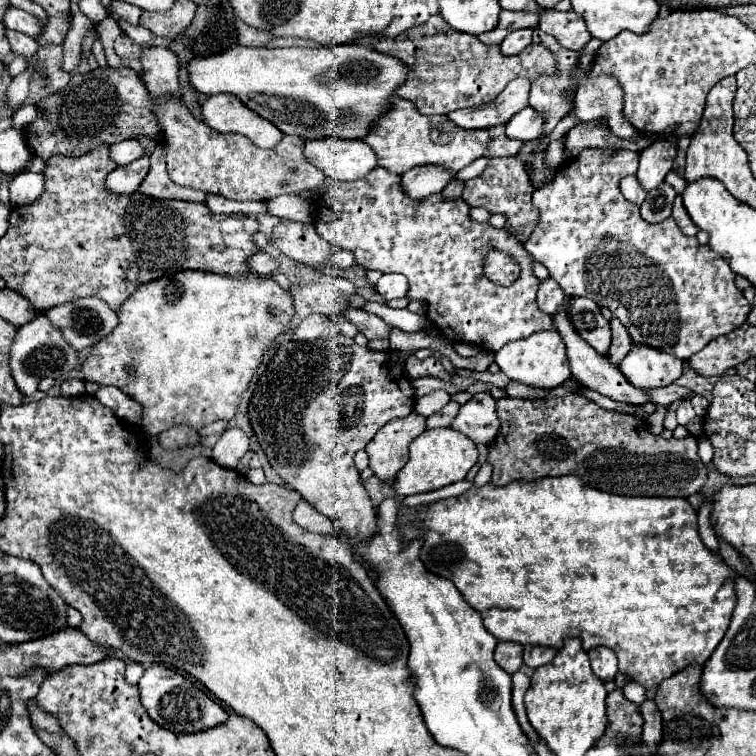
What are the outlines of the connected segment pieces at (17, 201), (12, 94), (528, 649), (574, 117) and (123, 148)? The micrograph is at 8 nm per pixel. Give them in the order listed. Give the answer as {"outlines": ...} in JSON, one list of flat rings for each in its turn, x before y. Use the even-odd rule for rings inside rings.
{"outlines":[[[18,173,10,181,10,203,16,207,34,203,44,193,44,175,42,173]],[[30,65,22,75,18,75,18,77,12,79,12,83,10,83,8,91,6,91,6,97,8,97,8,101,10,101,12,107,20,105,26,99,26,95,28,95,28,83,30,83,32,73,34,73,34,67]],[[526,645,524,647,524,663,532,669,538,669,554,659,558,651,554,647,538,647,538,645]],[[583,55,578,63,580,67,584,67,584,75,582,75,582,81,580,81,580,87,578,87,578,93,576,93,576,111,568,117,564,117,564,121,560,121,560,125,556,127,556,131,552,131,548,135,548,139,558,139,558,135,566,135,576,123,580,123,582,119,584,121,596,121,596,119,608,119,608,124,612,132,620,138,630,139,637,135,637,130,624,119,622,115,622,107,624,102,624,92,622,89,618,89,620,85,610,79,610,77,588,77,588,71,590,67,594,65,594,56]],[[126,139,122,143,114,143,110,145,110,159,118,165,118,167,124,167,136,159,140,159,144,155,142,151,142,145,134,139]]]}

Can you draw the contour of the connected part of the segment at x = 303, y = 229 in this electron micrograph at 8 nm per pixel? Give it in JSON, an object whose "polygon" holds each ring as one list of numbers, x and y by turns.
{"polygon":[[280,221,272,231,272,243,278,251,294,261,304,261,310,267,324,271,326,267,348,269,356,265,354,255,350,251,338,249,332,243,326,243,314,229,314,225]]}

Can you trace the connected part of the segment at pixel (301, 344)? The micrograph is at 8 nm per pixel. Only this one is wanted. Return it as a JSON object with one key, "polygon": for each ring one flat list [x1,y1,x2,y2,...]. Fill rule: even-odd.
{"polygon":[[338,335,338,337,320,337,320,339,312,339,312,341,282,341,282,343,278,343,276,345,276,353,272,355,266,371,260,375,260,379,256,383,254,395,252,395,250,405,248,405,248,419,250,419,254,435,256,435,258,443,262,445,272,469,286,481,288,487,296,489,312,507,316,507,320,513,330,517,336,523,338,531,346,533,350,537,352,545,356,545,360,539,366,539,366,537,370,537,374,533,374,529,376,529,376,509,374,509,374,505,372,505,372,501,370,501,370,497,368,497,368,493,366,493,366,489,364,489,364,485,360,481,360,471,356,469,352,457,354,457,354,453,358,449,364,449,368,445,368,441,376,435,376,431,380,427,384,427,388,421,392,421,396,417,410,415,414,411,414,403,416,403,416,399,414,399,414,391,410,387,410,379,406,377,404,365,398,363,398,357,394,353,372,351,368,347,358,347,354,343,354,339]]}

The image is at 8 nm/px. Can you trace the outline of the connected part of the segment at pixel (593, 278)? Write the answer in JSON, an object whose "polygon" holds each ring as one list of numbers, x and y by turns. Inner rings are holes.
{"polygon":[[594,147,594,149,582,149,582,153,556,169,552,181,548,181,546,185,534,189,534,195,532,195,532,203,534,207,540,211,540,221,536,225,536,229,530,233,528,241,524,241,524,249,538,261,542,263,550,277,554,281,558,281,558,285,566,291,568,297,572,295,578,295,578,297,588,297,592,301,596,301,598,305,604,305,612,311,614,317,618,317,622,321,622,325,628,329,630,337,634,343,644,343,644,345,650,345,650,347,656,347,656,349,662,349,662,351,668,351,672,355,676,355,678,359,688,359,690,355,698,353,704,345,708,345,708,341,712,341,714,337,720,337,720,335,726,335,730,333,734,327,742,325,750,313,750,303,744,299,744,293,736,287,734,279,736,279,736,273,728,267,728,263,716,255,708,245,698,245,696,237,686,237,682,235,682,231,678,229,676,221,672,217,668,217,666,221,658,223,658,225,650,225,646,223,642,217,640,217,640,211,638,211,638,205,630,203,624,199,622,191,620,191,620,181,628,175,634,175,638,169,638,153,634,151,628,151,628,149,600,149,600,147]]}

